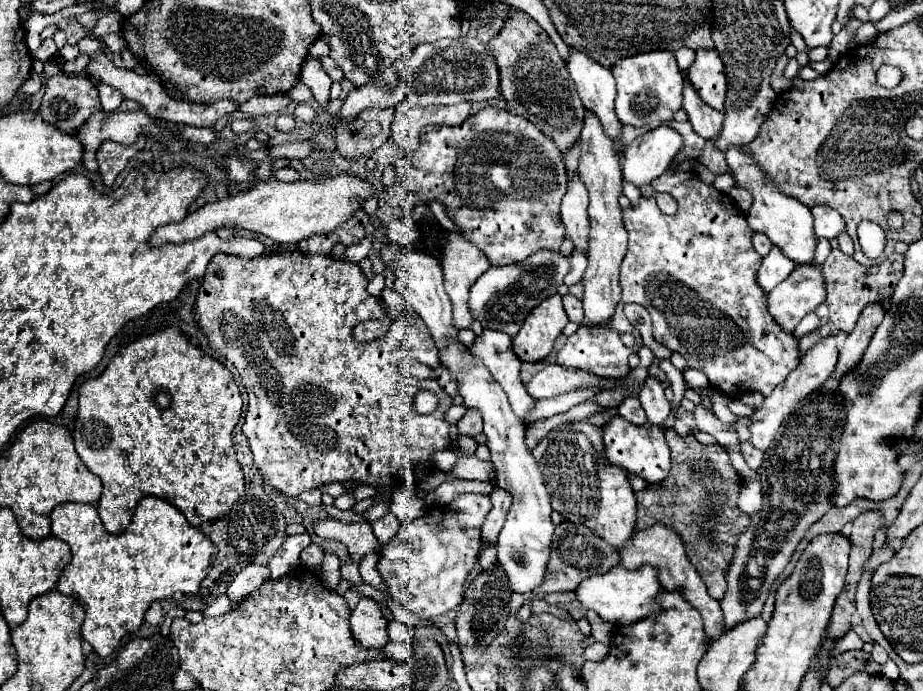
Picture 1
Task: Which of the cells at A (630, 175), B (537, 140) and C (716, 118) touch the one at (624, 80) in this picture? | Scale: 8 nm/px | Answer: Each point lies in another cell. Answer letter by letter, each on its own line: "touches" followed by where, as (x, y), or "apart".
A: touches (656, 128)
B: apart
C: touches (682, 93)

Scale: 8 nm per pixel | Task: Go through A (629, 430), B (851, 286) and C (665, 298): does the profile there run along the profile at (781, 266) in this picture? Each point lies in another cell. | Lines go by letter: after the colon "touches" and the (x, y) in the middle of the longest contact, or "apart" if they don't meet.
A: apart
B: apart
C: touches (756, 278)

